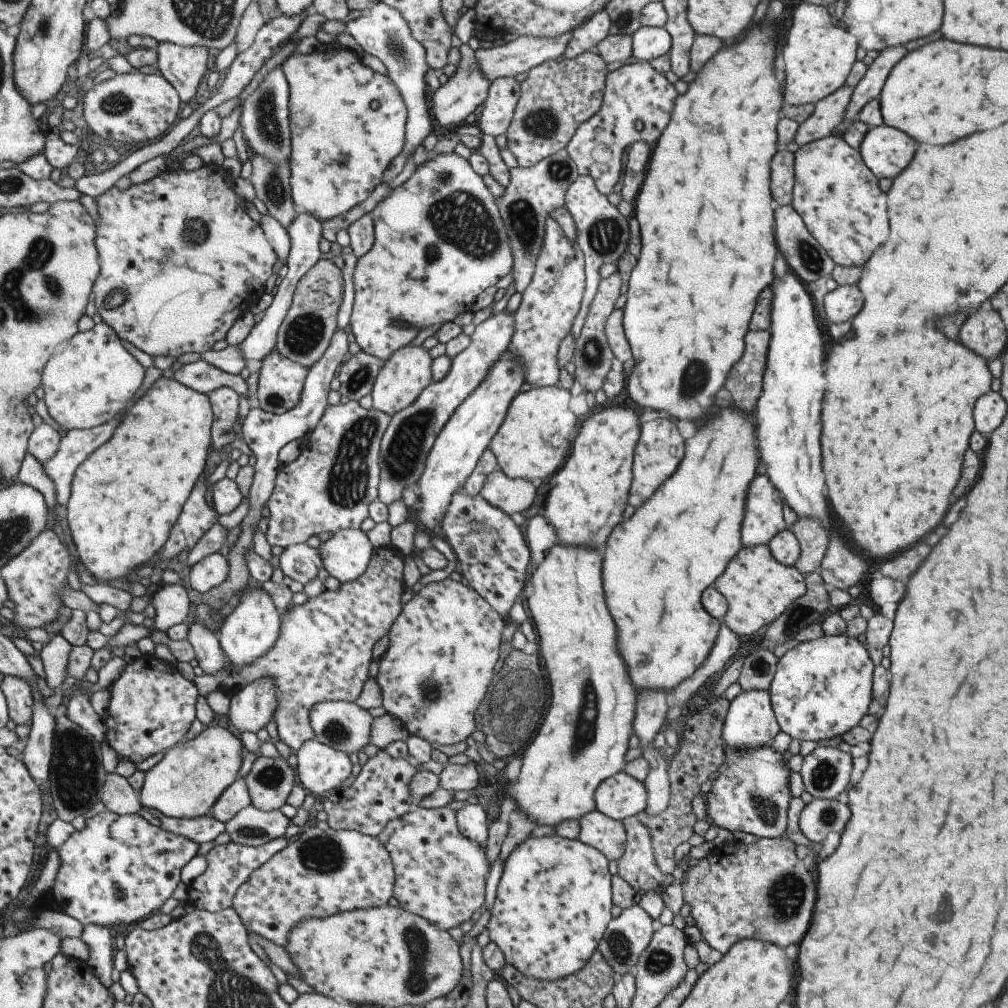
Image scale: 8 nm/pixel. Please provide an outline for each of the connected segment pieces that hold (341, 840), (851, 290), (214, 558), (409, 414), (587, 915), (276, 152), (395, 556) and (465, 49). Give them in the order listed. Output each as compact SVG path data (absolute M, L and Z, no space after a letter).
M308 824L298 840L253 870L236 890L232 908L247 931L286 947L291 930L303 919L388 905L394 885L391 856L377 837L355 830L321 830Z
M839 285L824 300L824 314L830 322L846 322L862 310L862 292L856 286Z
M220 551L209 554L193 565L190 571L190 586L206 594L211 588L226 580L229 571L227 558Z
M507 310L488 317L475 327L470 344L451 360L451 370L439 381L431 382L418 395L416 401L391 416L379 454L378 500L387 506L402 501L402 492L416 485L423 475L427 456L434 446L438 433L450 420L452 413L477 389L489 374L493 364L509 347L514 332L514 314Z
M555 833L551 836L528 837L522 844L519 844L505 860L504 871L499 881L496 898L491 910L491 917L487 924L488 934L492 943L496 944L504 955L505 962L508 965L513 965L516 970L519 970L527 977L538 979L539 981L555 981L566 978L568 975L576 974L590 960L594 951L598 948L608 924L613 919L611 913L612 889L611 889L611 874L608 871L608 862L605 854L602 854L596 848L588 846L578 839L570 840L562 838Z
M313 11L309 13L294 33L294 35L299 35L298 38L302 38L302 40L299 43L292 42L285 45L254 74L238 98L226 100L214 109L218 116L223 119L231 114L236 106L242 105L239 125L242 126L248 151L252 153L252 156L264 157L264 160L273 163L275 169L282 168L291 155L291 130L288 115L289 84L283 71L283 64L292 54L305 55L322 46L314 36L325 21L326 18L322 14Z
M394 546L375 548L369 565L359 577L340 583L337 589L325 589L303 605L281 613L279 635L268 653L246 666L228 661L218 672L197 676L193 683L201 696L220 690L234 696L242 687L260 679L271 679L277 688L277 707L273 714L279 740L295 752L307 740L315 738L310 709L326 700L349 703L360 696L369 677L374 644L388 635L403 609L404 561Z
M464 43L459 47L459 50L461 58L457 64L456 72L453 76L448 77L446 83L441 85L433 94L431 107L434 121L452 130L463 125L468 115L473 113L476 107L487 99L489 86L491 85L491 82L479 69L475 51Z

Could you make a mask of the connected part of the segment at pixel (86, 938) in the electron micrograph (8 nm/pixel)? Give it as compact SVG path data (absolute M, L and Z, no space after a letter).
M84 925L79 939L86 944L89 953L87 963L94 969L100 982L108 989L113 983L112 935L108 927Z

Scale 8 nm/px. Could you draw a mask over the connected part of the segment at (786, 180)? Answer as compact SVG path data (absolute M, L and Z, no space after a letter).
M794 148L776 154L772 162L772 196L780 206L790 205L795 181Z

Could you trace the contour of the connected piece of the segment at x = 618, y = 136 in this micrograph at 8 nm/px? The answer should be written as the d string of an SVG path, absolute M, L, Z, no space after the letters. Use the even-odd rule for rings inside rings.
M627 61L611 67L605 80L600 110L578 126L571 141L565 146L577 172L590 175L603 195L612 193L620 180L626 148L638 141L652 145L658 142L658 136L670 120L677 96L674 85L662 73L656 72L648 61ZM638 120L642 122L642 130L636 130Z

